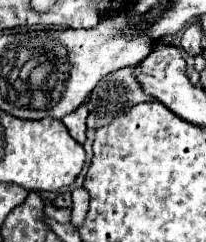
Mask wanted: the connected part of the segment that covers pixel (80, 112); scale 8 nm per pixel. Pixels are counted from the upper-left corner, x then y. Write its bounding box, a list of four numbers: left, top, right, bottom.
[62,105,88,145]

